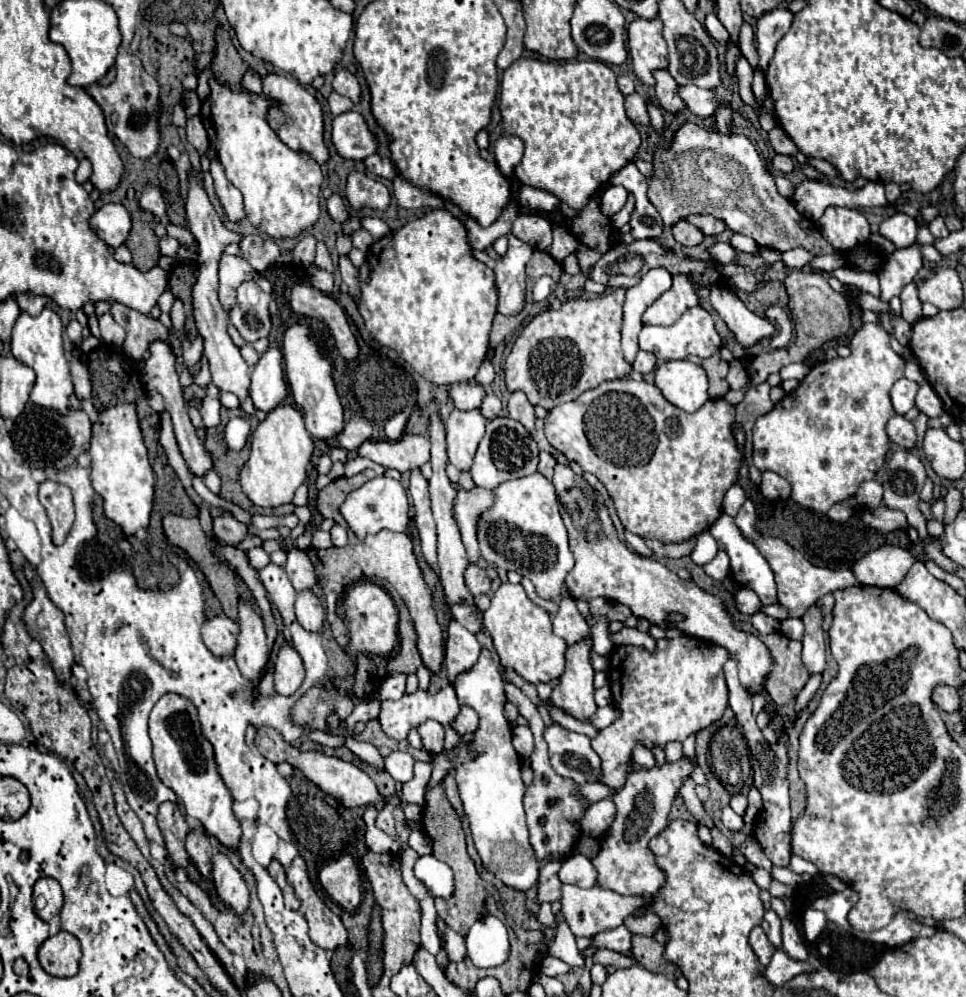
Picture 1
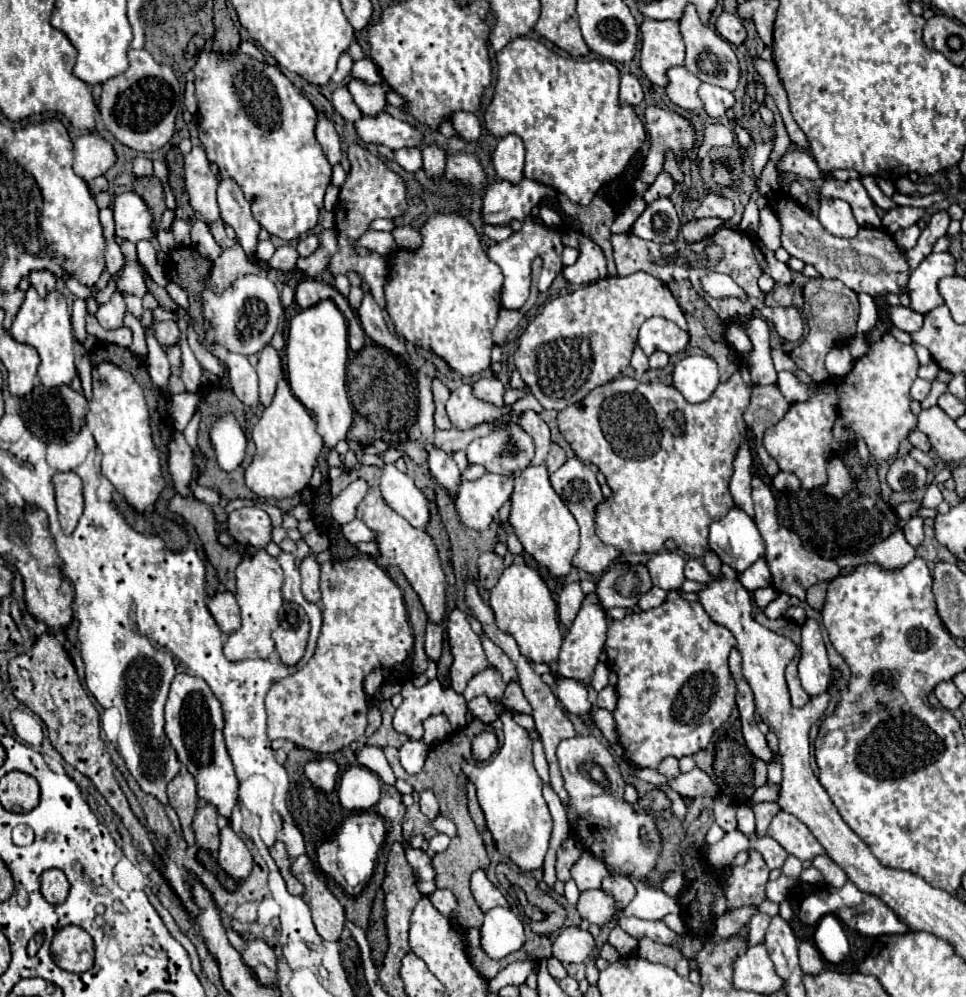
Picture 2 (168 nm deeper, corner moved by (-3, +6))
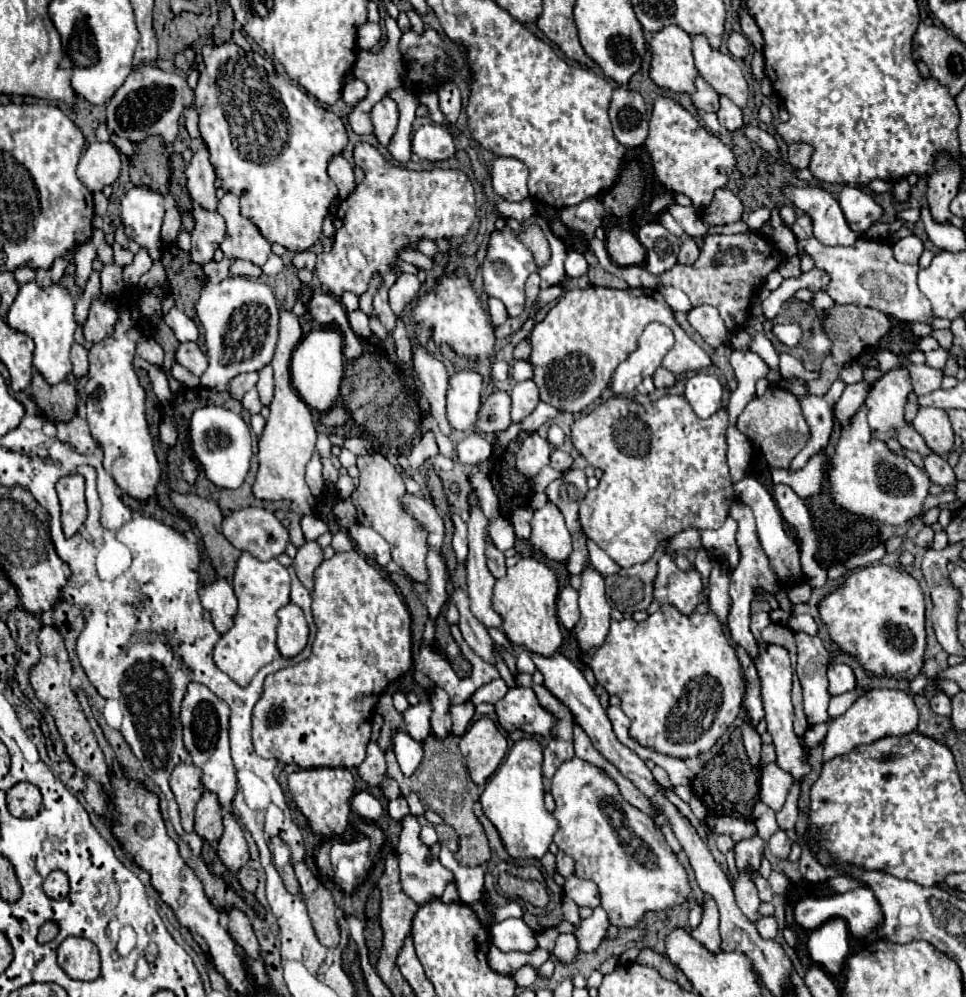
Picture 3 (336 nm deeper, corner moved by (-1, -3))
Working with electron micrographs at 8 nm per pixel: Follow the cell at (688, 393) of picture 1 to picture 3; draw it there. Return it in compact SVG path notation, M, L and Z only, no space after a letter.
M694 373L686 379L684 397L692 411L706 419L722 407L722 383L710 373Z

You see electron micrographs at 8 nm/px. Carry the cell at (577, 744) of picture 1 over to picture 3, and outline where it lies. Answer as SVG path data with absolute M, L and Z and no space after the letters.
M572 757L570 761L564 761L558 767L556 775L552 777L550 791L556 801L554 817L558 821L554 843L574 857L578 877L590 879L598 885L602 907L606 909L612 925L632 927L646 911L660 911L660 909L674 907L676 903L684 901L690 895L686 871L676 861L676 855L668 847L664 835L658 831L658 827L646 813L632 807L620 795L616 781L610 779L600 767L582 761L578 757Z

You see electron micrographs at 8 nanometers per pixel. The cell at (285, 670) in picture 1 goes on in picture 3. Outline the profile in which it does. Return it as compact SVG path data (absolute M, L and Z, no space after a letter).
M288 603L278 611L278 651L282 657L296 657L308 641L308 625L304 619L304 613L298 605Z

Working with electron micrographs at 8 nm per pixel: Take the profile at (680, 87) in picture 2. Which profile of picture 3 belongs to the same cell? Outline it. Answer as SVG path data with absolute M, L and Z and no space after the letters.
M696 77L696 79L694 79L694 85L696 85L696 91L690 95L692 105L694 105L698 111L714 113L714 111L718 109L718 93L716 93L702 77Z

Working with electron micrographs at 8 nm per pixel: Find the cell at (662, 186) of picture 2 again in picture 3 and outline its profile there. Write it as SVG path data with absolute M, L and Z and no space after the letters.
M670 203L668 209L666 209L676 221L678 225L692 237L692 239L698 239L698 237L704 237L706 235L706 225L702 223L700 219L700 211L694 209L694 207L682 207L678 203Z

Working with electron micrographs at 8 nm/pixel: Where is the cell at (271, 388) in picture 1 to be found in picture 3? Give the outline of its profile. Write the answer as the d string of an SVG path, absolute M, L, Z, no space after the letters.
M266 365L266 367L262 367L258 373L260 373L260 379L258 379L256 389L258 389L260 401L262 401L262 405L270 405L270 401L272 401L272 389L274 389L272 367L270 367L270 365Z

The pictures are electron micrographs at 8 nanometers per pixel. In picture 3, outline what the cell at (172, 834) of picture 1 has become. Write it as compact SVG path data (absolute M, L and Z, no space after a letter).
M192 763L178 765L170 775L170 789L180 807L182 827L186 833L194 831L194 809L198 799L204 793L204 787L200 785L200 777L202 777L202 771Z

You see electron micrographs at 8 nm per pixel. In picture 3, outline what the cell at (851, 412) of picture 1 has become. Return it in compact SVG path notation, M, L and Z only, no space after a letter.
M902 355L902 357L904 357L904 363L900 367L890 369L874 385L870 385L870 391L868 391L866 401L864 401L864 405L868 409L868 425L872 429L874 439L878 439L878 441L896 439L904 449L916 451L922 457L926 457L932 451L928 449L924 439L916 433L914 425L904 419L904 405L908 401L908 395L912 393L912 381L910 381L910 373L908 373L908 355Z

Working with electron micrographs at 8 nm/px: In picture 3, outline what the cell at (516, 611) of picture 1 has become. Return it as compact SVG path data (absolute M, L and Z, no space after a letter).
M520 559L514 567L508 569L504 579L498 579L494 585L494 611L502 617L502 631L514 647L524 647L530 653L542 657L552 657L560 643L562 631L556 617L556 597L558 583L552 569L536 559Z

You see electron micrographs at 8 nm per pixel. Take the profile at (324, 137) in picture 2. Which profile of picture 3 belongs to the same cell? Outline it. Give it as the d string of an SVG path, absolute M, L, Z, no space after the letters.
M338 155L338 157L330 157L330 165L328 165L328 175L330 179L338 185L340 197L346 199L352 191L354 191L354 171L350 167L350 163Z

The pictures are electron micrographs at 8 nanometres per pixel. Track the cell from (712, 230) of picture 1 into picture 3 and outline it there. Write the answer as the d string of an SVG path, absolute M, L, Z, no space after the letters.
M716 189L714 201L702 211L704 225L728 225L738 221L742 215L740 199L728 189Z

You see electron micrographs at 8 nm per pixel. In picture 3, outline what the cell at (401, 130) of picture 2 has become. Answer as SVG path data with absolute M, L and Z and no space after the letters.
M422 125L412 133L412 153L428 161L454 157L454 139L442 125Z

